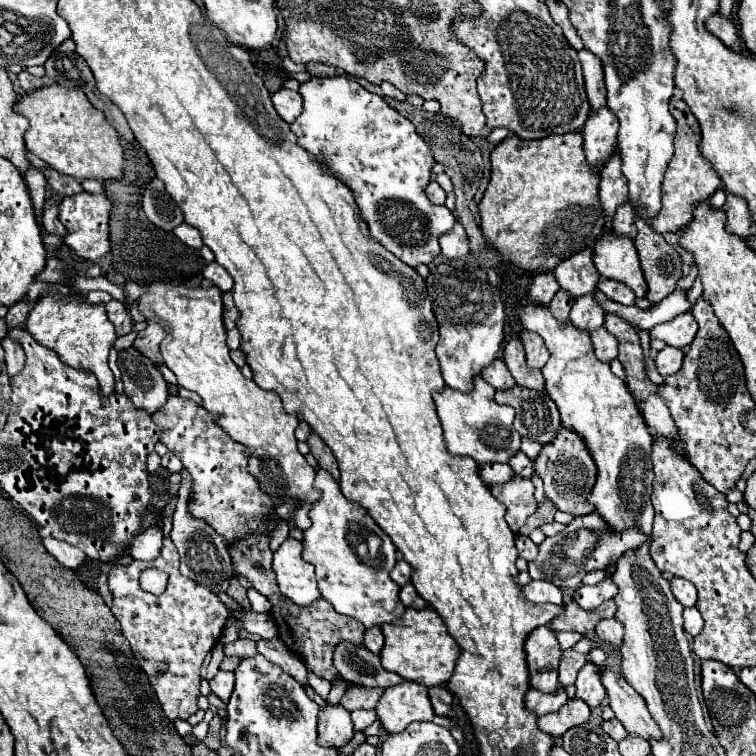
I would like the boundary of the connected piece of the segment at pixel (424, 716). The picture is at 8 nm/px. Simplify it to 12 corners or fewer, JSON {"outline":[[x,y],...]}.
{"outline":[[403,681],[377,703],[387,733],[433,717],[427,687]]}

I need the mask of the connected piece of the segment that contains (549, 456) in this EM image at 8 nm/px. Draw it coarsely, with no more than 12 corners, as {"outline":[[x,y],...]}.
{"outline":[[561,427],[533,459],[545,497],[587,515],[595,461],[585,441]]}

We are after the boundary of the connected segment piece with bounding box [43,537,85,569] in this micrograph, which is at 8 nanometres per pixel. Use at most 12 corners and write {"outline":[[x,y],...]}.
{"outline":[[45,537],[43,545],[63,567],[79,567],[85,559],[77,547]]}

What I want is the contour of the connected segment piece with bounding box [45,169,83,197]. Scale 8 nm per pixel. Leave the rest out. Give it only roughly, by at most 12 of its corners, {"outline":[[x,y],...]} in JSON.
{"outline":[[45,171],[47,183],[59,195],[75,195],[83,191],[75,177]]}

